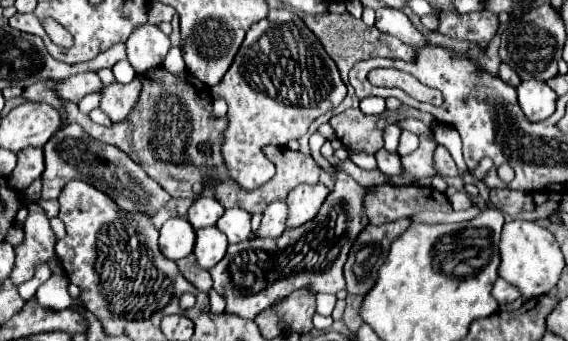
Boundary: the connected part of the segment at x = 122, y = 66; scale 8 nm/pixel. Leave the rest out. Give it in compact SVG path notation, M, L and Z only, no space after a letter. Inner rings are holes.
M121 60L117 62L113 66L112 71L116 81L122 84L131 82L136 76L135 71L128 60Z

